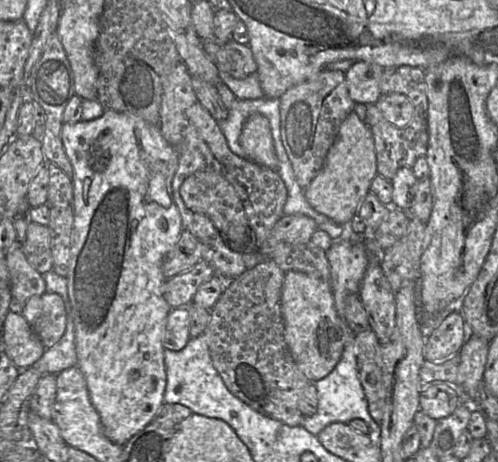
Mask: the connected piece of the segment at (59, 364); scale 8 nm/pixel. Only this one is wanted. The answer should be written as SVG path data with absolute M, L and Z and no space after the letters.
M71 303L67 304L66 315L66 330L62 338L54 346L47 348L42 357L32 365L32 368L38 370L42 375L57 375L65 369L77 366L74 321Z

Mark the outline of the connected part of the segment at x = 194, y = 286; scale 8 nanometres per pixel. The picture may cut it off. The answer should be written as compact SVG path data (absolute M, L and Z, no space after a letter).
M201 260L191 269L166 279L163 296L171 308L188 306L198 288L215 274L213 266Z

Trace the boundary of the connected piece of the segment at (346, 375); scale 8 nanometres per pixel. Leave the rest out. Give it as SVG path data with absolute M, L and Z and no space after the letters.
M353 338L345 345L341 358L335 368L325 377L314 382L318 393L318 407L315 414L306 416L302 426L317 435L326 426L334 422L349 423L354 418L364 420L379 443L380 425L373 419L368 402L360 382L358 371L357 345Z

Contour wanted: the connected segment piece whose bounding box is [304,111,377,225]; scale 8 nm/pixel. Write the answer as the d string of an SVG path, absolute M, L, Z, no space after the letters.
M353 111L341 123L322 169L305 189L305 198L316 212L337 224L349 225L361 201L370 191L370 184L376 175L377 162L372 131Z

